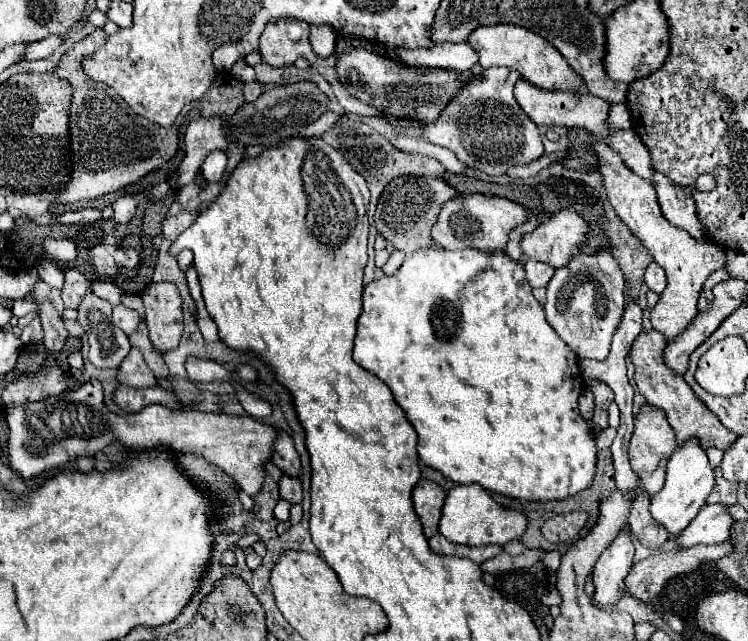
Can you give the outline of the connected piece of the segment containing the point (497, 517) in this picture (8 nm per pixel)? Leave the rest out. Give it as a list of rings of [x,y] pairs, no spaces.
[[[455,485],[447,491],[439,533],[443,533],[451,543],[461,545],[505,545],[507,541],[519,539],[523,527],[527,527],[527,517],[521,511],[499,507],[481,485]]]

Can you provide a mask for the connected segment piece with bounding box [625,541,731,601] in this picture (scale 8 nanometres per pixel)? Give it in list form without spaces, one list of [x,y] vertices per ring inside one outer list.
[[[725,541],[725,543],[719,543],[719,545],[695,545],[691,549],[679,549],[679,551],[669,551],[669,553],[659,553],[659,555],[651,555],[639,563],[635,563],[627,575],[627,591],[639,599],[639,601],[653,601],[659,591],[663,589],[665,581],[669,581],[671,577],[679,575],[679,573],[687,573],[687,571],[693,571],[699,563],[705,563],[705,561],[715,561],[715,559],[721,559],[725,555],[731,553],[731,543]]]

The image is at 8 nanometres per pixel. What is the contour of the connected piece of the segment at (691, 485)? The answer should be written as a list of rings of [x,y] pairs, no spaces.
[[[689,439],[687,443],[677,445],[673,451],[669,463],[667,463],[667,479],[659,493],[651,497],[651,515],[657,523],[661,523],[669,535],[681,533],[689,521],[699,513],[699,509],[707,503],[707,495],[711,493],[715,485],[715,473],[709,465],[709,459],[705,455],[705,449],[701,449],[701,443],[697,439]]]

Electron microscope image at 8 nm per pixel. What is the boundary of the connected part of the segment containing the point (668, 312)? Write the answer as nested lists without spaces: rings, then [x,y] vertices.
[[[591,133],[591,147],[599,159],[597,171],[615,213],[629,227],[629,231],[647,247],[655,263],[659,263],[667,273],[667,287],[661,293],[659,303],[651,309],[651,325],[655,331],[665,335],[667,343],[671,343],[671,339],[675,339],[675,335],[679,335],[679,331],[683,331],[683,327],[687,327],[687,323],[691,323],[691,319],[695,319],[695,315],[699,313],[697,301],[701,285],[713,271],[725,267],[727,255],[725,251],[717,249],[717,245],[709,241],[695,241],[693,237],[689,237],[687,231],[663,219],[663,213],[659,211],[659,203],[655,199],[655,187],[651,187],[649,181],[627,169],[619,155],[615,155],[615,151],[595,133]]]

